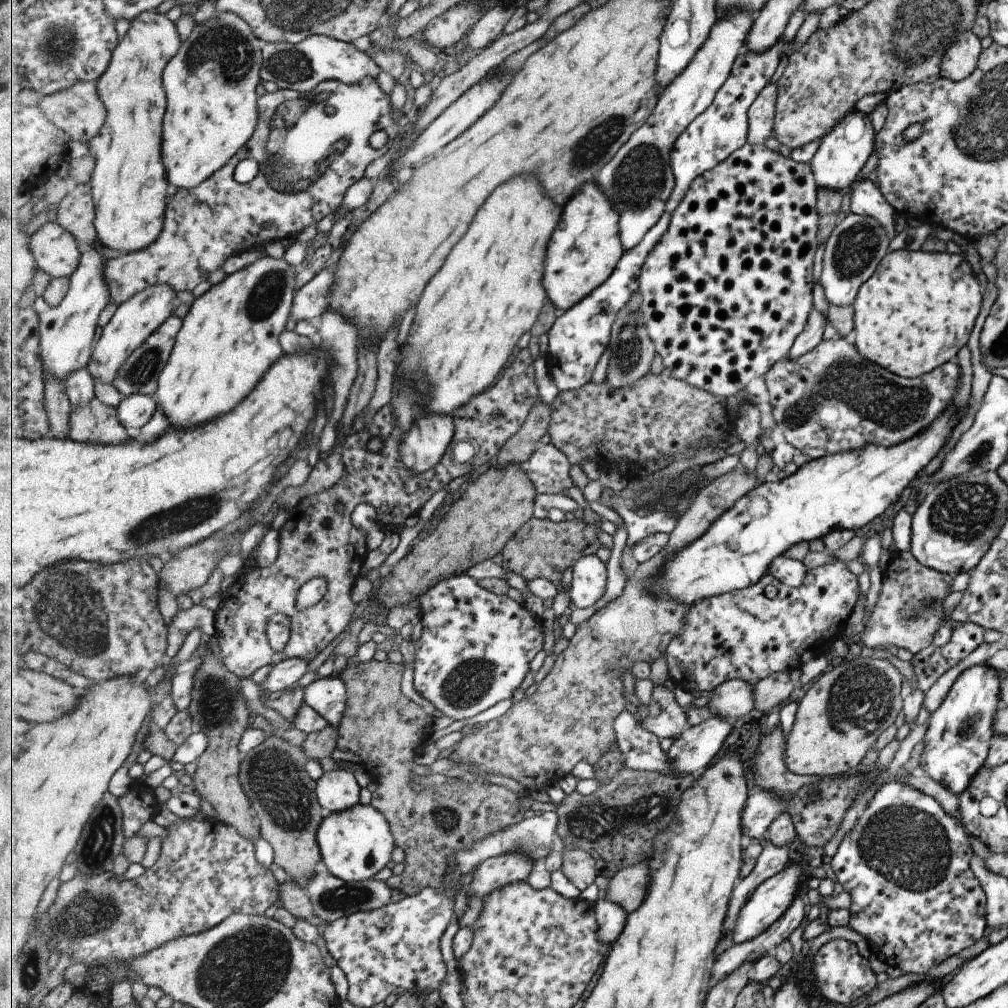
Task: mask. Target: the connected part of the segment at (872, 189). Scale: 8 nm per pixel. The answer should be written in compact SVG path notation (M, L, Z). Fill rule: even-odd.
M862 178L854 180L848 186L850 212L856 215L873 217L881 223L882 229L886 232L888 239L895 236L894 222L897 217L895 210L883 198L880 190L869 181Z

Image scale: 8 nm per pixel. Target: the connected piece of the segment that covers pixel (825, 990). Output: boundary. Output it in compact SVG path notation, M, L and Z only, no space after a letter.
M833 939L822 944L811 963L811 966L806 968L813 971L814 981L822 999L835 1002L839 1006L851 1005L856 998L867 995L877 984L876 974L871 971L869 961L861 957L855 945L845 939Z

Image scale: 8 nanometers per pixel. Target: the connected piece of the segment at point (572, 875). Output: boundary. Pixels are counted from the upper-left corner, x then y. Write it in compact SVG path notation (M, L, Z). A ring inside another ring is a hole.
M561 847L560 851L563 852L564 856L561 870L566 875L566 878L579 890L589 888L595 882L597 875L599 875L596 867L596 858L583 849Z

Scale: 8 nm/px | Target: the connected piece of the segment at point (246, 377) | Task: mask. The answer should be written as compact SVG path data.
M263 252L254 263L230 274L205 294L197 298L186 314L181 332L176 340L176 348L159 377L156 400L173 426L197 426L231 412L243 398L247 398L253 388L267 374L269 364L273 366L281 354L279 336L287 328L292 316L294 300L298 292L298 267L294 267L284 257L273 258Z

